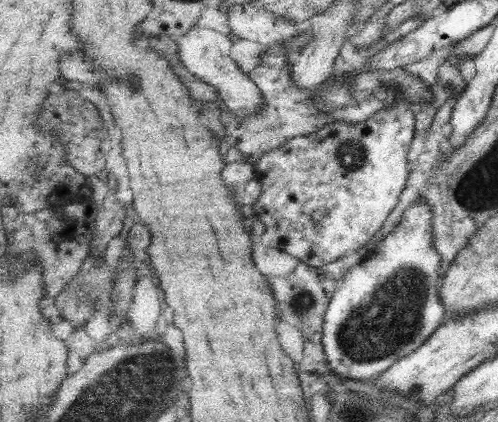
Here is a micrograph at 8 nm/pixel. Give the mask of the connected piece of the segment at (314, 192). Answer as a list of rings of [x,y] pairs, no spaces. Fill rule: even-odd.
[[[399,99],[391,106],[374,112],[371,117],[363,122],[349,123],[343,121],[334,121],[322,124],[313,133],[307,136],[299,136],[291,138],[283,145],[263,154],[257,164],[253,166],[254,178],[259,183],[261,194],[253,206],[253,210],[249,214],[245,214],[245,224],[249,226],[253,222],[253,218],[257,218],[263,223],[263,233],[258,236],[261,244],[265,246],[282,250],[287,254],[296,258],[299,263],[310,265],[311,267],[320,267],[323,264],[328,264],[337,260],[345,254],[351,254],[353,251],[361,248],[374,234],[379,230],[383,221],[388,217],[388,214],[395,207],[399,196],[403,191],[406,183],[406,178],[409,172],[409,162],[407,161],[407,152],[410,148],[411,140],[414,136],[414,114],[410,109],[410,104],[403,99]]]

